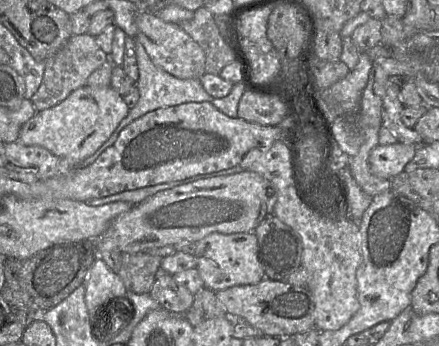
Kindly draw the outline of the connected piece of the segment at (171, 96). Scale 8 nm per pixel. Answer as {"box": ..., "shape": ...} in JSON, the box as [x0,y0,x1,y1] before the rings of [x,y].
{"box":[77,37,213,167],"shape":[[[134,37],[134,40],[137,65],[139,69],[139,79],[137,81],[137,84],[135,85],[135,87],[139,91],[138,102],[133,108],[129,109],[128,114],[120,122],[119,126],[113,132],[112,136],[94,153],[94,155],[90,155],[85,160],[78,163],[77,167],[86,167],[95,162],[98,157],[115,142],[115,140],[118,138],[121,131],[125,127],[127,127],[131,122],[140,118],[148,112],[159,108],[175,106],[187,102],[211,102],[213,99],[213,97],[210,96],[203,88],[200,79],[181,79],[175,77],[164,69],[161,69],[160,67],[155,65],[150,56],[146,53],[145,48],[141,44],[141,42],[136,37]]]}

